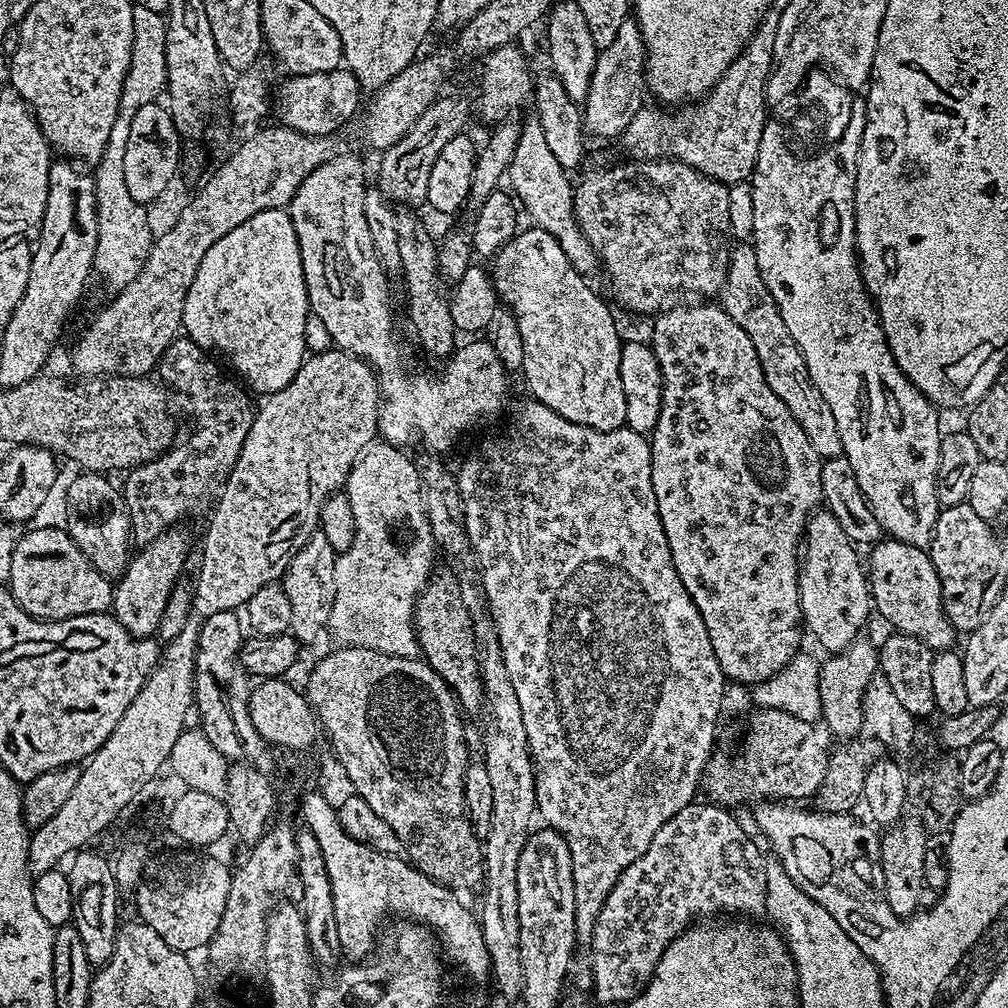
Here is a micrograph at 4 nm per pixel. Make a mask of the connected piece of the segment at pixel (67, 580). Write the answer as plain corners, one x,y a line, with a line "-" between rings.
63,527
25,531
14,546
6,584
18,606
37,620
65,620
78,614
108,612
112,606
113,581
84,557

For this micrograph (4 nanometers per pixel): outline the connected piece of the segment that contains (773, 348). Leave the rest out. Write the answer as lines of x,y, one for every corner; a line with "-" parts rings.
745,246
731,249
726,282
720,291
718,303
726,314
730,314
730,318
734,318
734,322
738,322
738,326
742,326
742,330
746,330
750,342
754,342
762,374
770,390
774,390
774,394
786,402
786,410
794,414
794,422
802,426
806,438
810,438
810,446
814,446
816,453
824,460
842,456
842,438
834,423
834,410
830,410
826,398
822,398
818,386
814,386
806,358
802,358
802,350
798,350
794,338
790,338
790,330
786,330
786,322
782,322
778,302
774,302
774,294
770,294
762,278
762,270
758,270
755,248

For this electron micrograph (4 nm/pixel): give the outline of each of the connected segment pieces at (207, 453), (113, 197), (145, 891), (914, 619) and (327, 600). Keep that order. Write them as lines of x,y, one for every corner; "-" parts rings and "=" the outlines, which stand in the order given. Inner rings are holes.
184,334
172,340
162,354
158,365
159,379
171,391
173,388
188,399
188,408
196,415
196,429
188,436
188,448
169,447
163,456
139,464
125,475
128,477
122,483
122,491
130,514
132,535
137,541
158,538
158,534
184,522
187,516
204,507
207,509
218,485
227,480
236,465
246,434
250,434
253,397
231,375
223,376
219,367
221,365
204,352
202,346
=
146,6
134,7
134,46
130,54
130,70
122,86
122,98
118,102
114,127
110,130
110,142
106,142
106,150
102,154
100,163
94,168
98,198
98,246
92,267
97,277
104,276
105,282
112,287
112,290
125,288
136,280
152,249
154,231
152,232
151,226
148,225
149,209
130,198
123,177
122,162
126,155
126,142
129,141
134,114
137,114
140,106
159,101
162,93
167,89
167,29
167,19
161,13
146,10
=
180,850
184,852
180,852
178,854
174,854
162,862
153,866
153,864
147,869
146,875
143,877
142,882
138,885
138,888
135,892
134,906
136,906
136,910
139,914
137,916
139,921
143,924
150,926
152,930
157,931
158,936
162,938
164,942
171,949
178,950
179,952
183,952
185,954
192,954
192,951
200,949
205,949
212,940
214,934
217,933
218,925
222,920
222,915
225,914
226,910
226,901
227,895
230,892
230,882
232,881
232,870
231,867
227,867
222,861
212,857
212,856
204,856
208,854
203,854
194,850
=
881,539
871,545
869,556
866,556
866,575
875,611
889,624
889,629
904,632
908,636
918,638
927,648
933,650
951,649
958,639
958,633
946,618
942,606
942,586
938,582
938,574
932,565
931,555
918,546
910,546
901,540
=
317,530
308,539
306,546
302,546
298,554
294,554
288,569
284,571
282,585
291,605
290,632
301,642
318,639
328,628
330,610
334,610
334,570
337,555
336,550
326,540
326,535

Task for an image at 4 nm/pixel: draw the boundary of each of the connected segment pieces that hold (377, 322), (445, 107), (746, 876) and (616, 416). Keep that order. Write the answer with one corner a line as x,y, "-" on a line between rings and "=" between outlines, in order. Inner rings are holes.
344,152
333,155
326,162
322,162
314,171
312,171
306,178
306,182
302,182
302,186
298,186
298,190
294,194
292,203
288,205
286,211
291,216
294,222
294,234
298,238
298,246
302,254
302,270
304,271
304,281
306,282
306,290
308,291
308,306
311,315
322,318
323,324
326,325
326,330
330,330
332,335
333,345
339,351
347,352
350,356
356,356
360,360
364,360
375,368
376,377
380,383
380,398
382,407
380,410
380,427
378,429
379,435
383,437
387,443
397,446
408,446
404,444
424,444
427,451
435,452
437,454
445,454
460,440
460,435
463,432
468,432
476,423
479,422
483,416
492,416
495,412
500,412
504,408
504,399
508,396
508,379
510,373
507,368
504,368
502,362
498,358
498,354
494,350
494,346
484,338
472,338
469,344
461,343
459,347
453,351
452,355
448,357
444,368
440,372
440,376
431,376
428,372
415,372
412,369
412,364
408,361
408,352
400,345
400,336
396,333
396,324
392,321
392,292
388,289
388,280
390,280
389,273
384,271
380,265
378,254
374,250
374,241
370,239
370,229
366,226
366,194
369,192
369,185
364,185
364,164
356,156
351,156
350,153
=
441,95
428,107
426,114
418,118
405,136
394,146
390,146
379,157
380,159
380,184
378,190
383,196
387,196
393,205
418,204
426,201
426,189
430,187
430,166
438,158
442,146
450,142
450,138
461,135
468,124
468,104
460,96
=
693,802
682,810
678,810
678,814
674,814
674,818
670,818
670,822
666,822
666,826
662,826
662,830
658,830
658,834
654,834
654,842
650,842
646,854
642,854
642,858
638,858
638,862
630,862
630,866
626,866
626,870
618,878
614,890
606,898
606,902
602,906
602,914
598,914
598,922
594,926
594,934
592,935
592,943
590,945
590,951
592,951
593,992
591,992
591,995
594,997
594,1000
594,995
596,995
598,1003
620,1004
620,1006
624,1006
627,1005
629,1000
639,996
641,990
650,982
650,978
654,974
662,954
666,954
666,946
670,946
670,942
674,942
674,938
678,938
678,934
686,931
693,922
699,921
701,918
712,918
717,914
739,914
744,918
760,918
760,916
763,917
765,915
766,866
768,865
766,856
760,853
759,846
748,837
747,830
728,813
731,811
727,807
711,802
700,803
=
535,226
517,231
516,236
491,261
490,277
499,299
512,309
522,330
524,367
522,377
528,383
531,399
550,406
562,418
599,432
609,432
625,427
626,394
622,390
622,378
618,374
622,337
616,329
616,320
608,304
587,284
585,273
570,266
570,258
554,234

